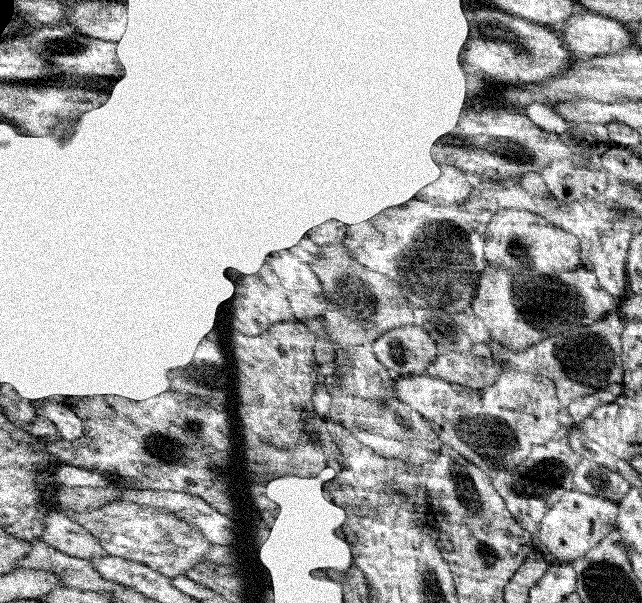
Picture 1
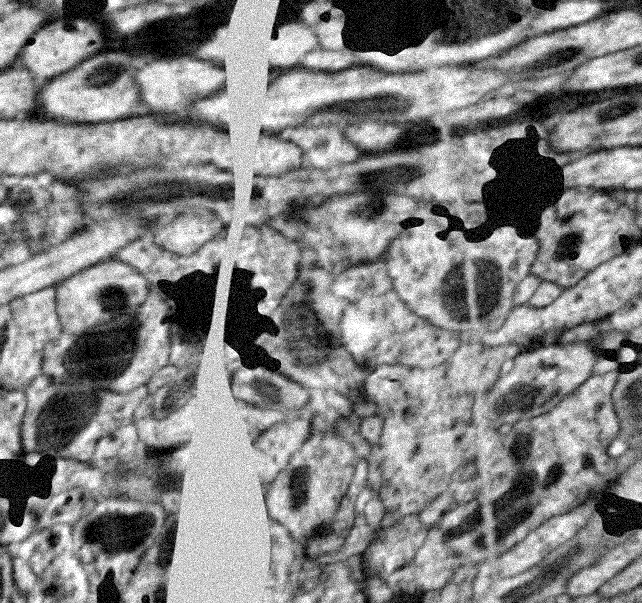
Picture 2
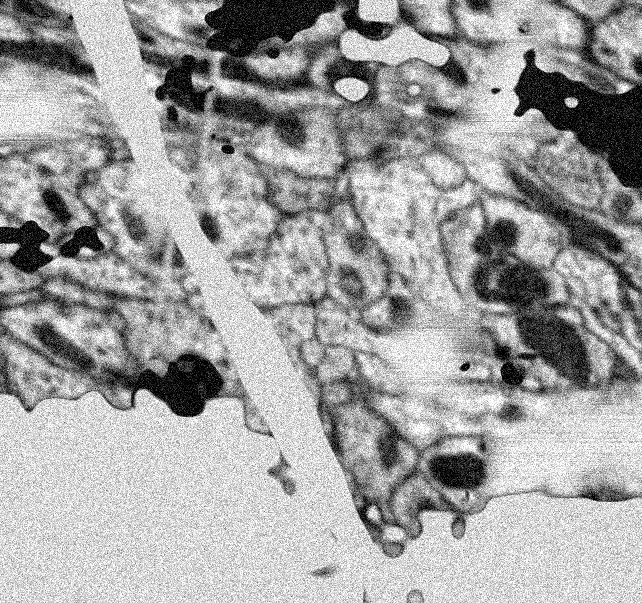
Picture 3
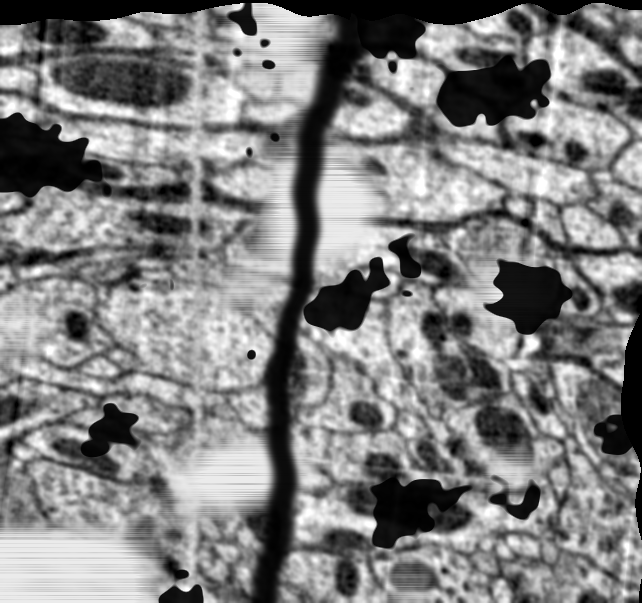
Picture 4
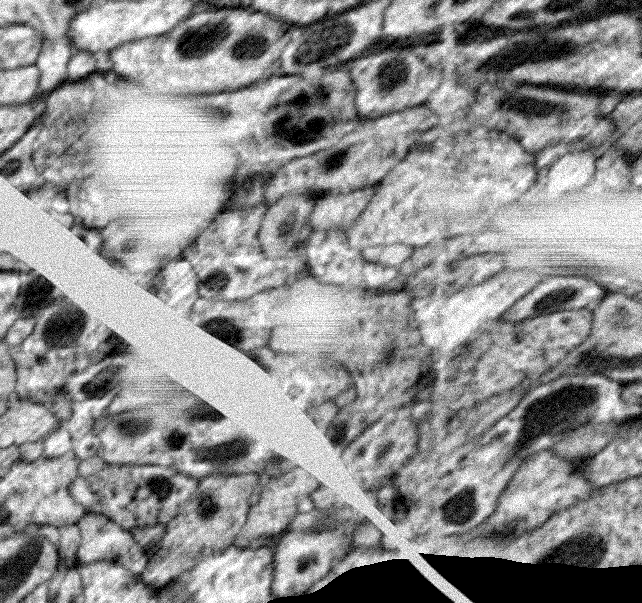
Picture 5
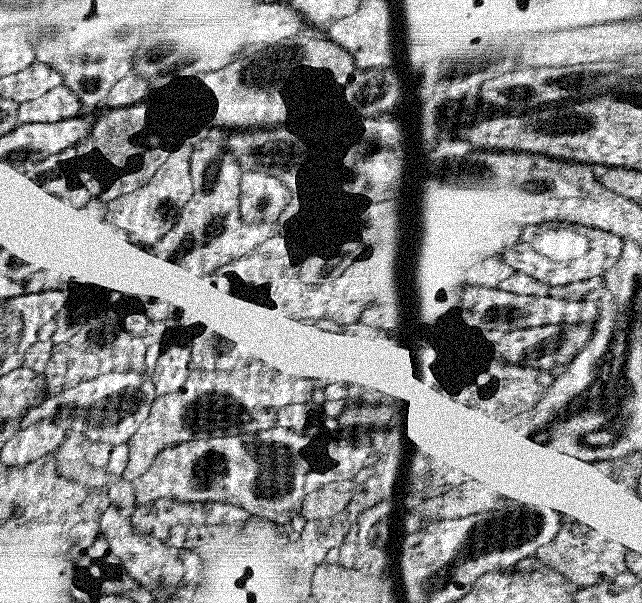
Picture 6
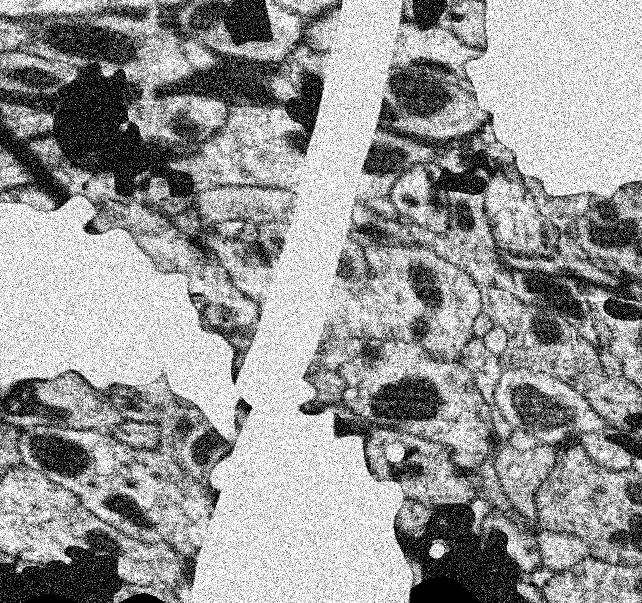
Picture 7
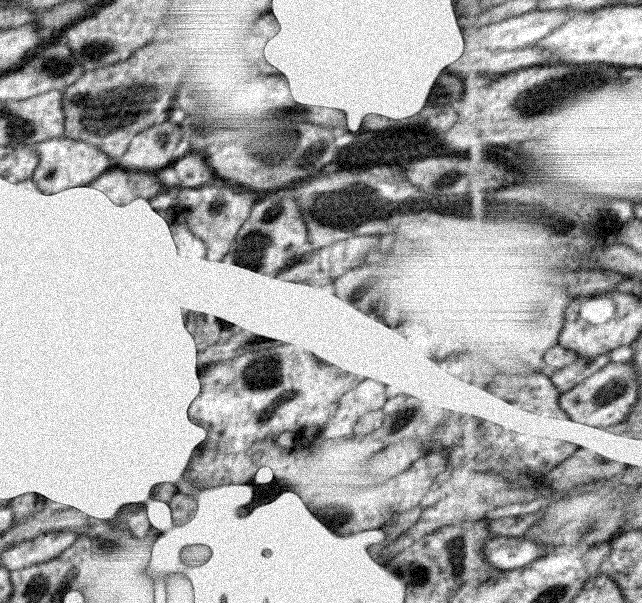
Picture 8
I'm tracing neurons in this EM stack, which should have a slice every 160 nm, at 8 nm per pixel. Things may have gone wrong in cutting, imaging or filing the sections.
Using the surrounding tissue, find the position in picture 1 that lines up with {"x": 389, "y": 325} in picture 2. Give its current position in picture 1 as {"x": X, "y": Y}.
{"x": 281, "y": 293}

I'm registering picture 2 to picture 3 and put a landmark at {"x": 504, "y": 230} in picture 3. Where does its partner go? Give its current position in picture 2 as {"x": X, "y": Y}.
{"x": 111, "y": 295}

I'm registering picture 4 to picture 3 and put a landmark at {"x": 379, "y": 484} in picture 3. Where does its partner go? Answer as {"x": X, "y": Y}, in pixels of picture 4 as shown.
{"x": 343, "y": 587}

